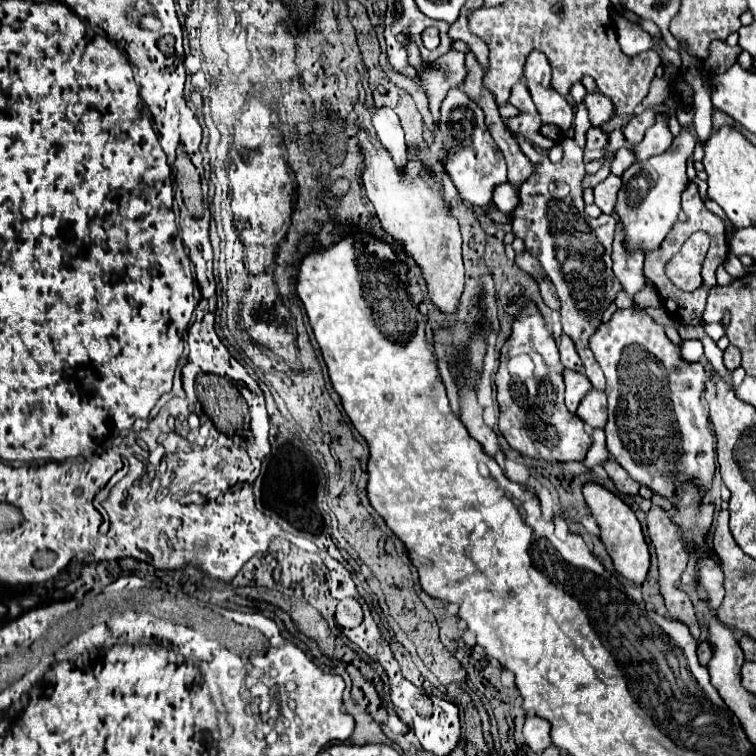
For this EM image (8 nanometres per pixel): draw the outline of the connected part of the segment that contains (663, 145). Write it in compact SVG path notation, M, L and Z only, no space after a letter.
M657 115L657 123L651 129L647 129L647 135L643 137L643 141L629 145L629 149L633 151L637 161L645 161L653 155L665 153L671 147L671 141L673 141L673 135L667 127L665 115Z

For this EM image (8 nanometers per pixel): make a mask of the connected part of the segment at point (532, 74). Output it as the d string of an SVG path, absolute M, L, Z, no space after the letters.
M533 51L525 63L525 81L543 123L557 125L563 133L571 127L573 109L563 95L551 87L551 67L543 53Z

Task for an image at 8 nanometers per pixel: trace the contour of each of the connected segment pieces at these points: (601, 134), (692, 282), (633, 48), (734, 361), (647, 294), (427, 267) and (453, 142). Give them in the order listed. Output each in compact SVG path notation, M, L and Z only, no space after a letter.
M591 127L587 131L587 143L585 143L585 149L601 149L603 145L607 143L607 133L601 129L601 127Z
M693 233L677 255L673 255L665 267L667 277L683 291L695 291L701 287L701 265L709 249L709 237L705 233Z
M617 17L615 25L617 25L619 45L621 45L621 51L625 55L633 57L633 55L639 55L643 51L651 51L653 49L653 39L637 23L631 23L625 17Z
M729 345L729 347L725 349L725 357L723 357L723 361L725 361L727 371L733 373L733 371L739 367L739 363L741 363L741 351L739 351L735 345Z
M647 281L645 283L645 287L641 289L641 291L637 291L635 295L633 295L633 301L635 301L635 305L639 305L639 307L661 307L663 303L661 303L661 299L659 299L659 293L655 291L655 287Z
M359 131L359 147L363 149L365 161L363 183L367 189L367 197L373 203L383 229L421 269L421 275L427 281L431 303L441 313L455 313L465 287L465 271L461 261L461 233L455 217L451 217L449 209L443 209L443 199L439 195L435 177L429 175L429 171L421 163L413 161L415 149L407 149L409 161L405 171L399 173L375 133Z
M451 89L441 103L437 127L445 151L443 169L451 177L459 197L475 207L487 207L495 187L507 183L507 165L485 125L483 109L473 99L469 99L463 89Z

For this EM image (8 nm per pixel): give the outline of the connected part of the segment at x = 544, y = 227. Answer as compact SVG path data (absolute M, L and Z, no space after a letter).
M515 133L511 135L533 165L533 173L521 185L519 191L521 203L513 211L513 233L525 241L525 247L531 251L531 255L539 257L543 269L555 283L557 295L563 303L563 331L575 341L577 353L585 367L585 375L589 377L593 387L605 391L605 377L593 351L589 349L589 337L599 329L603 311L615 301L617 293L623 291L623 285L615 279L611 271L611 243L615 233L615 217L601 215L597 219L591 219L589 215L585 215L581 187L581 181L585 177L585 163L583 149L575 141L561 141L565 155L559 163L551 163L549 157L539 153L531 141L521 139Z

